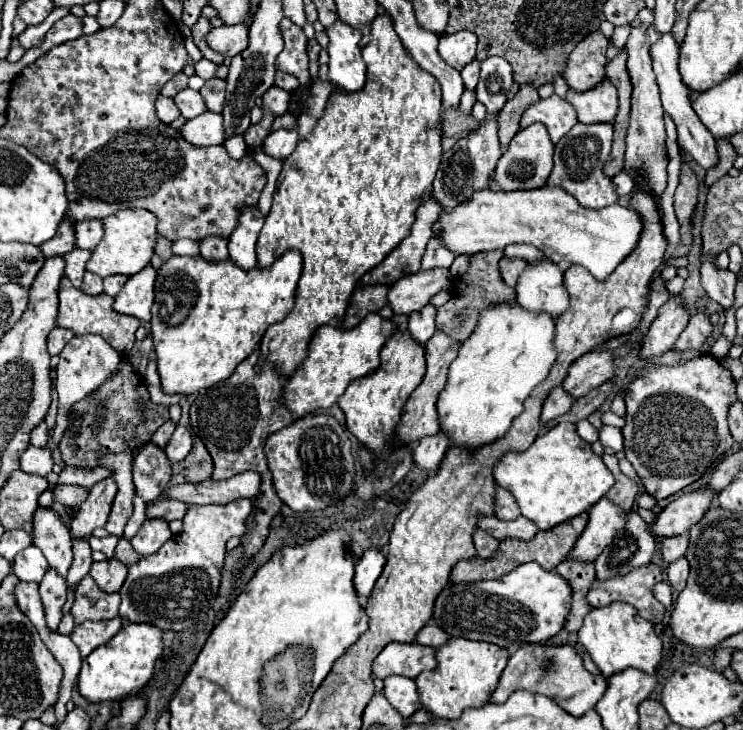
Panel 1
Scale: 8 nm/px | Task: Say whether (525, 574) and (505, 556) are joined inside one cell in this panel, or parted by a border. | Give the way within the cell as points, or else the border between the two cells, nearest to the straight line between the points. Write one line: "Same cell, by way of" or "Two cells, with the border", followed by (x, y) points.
Two cells, with the border (450, 581), (460, 584), (501, 579), (504, 575), (508, 575), (510, 571), (529, 562), (539, 563), (540, 567), (546, 571), (554, 570)

